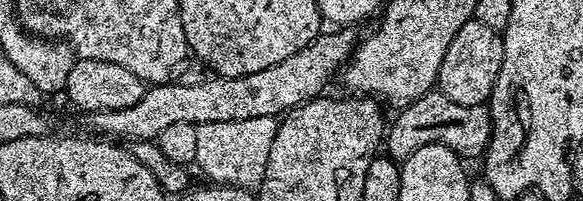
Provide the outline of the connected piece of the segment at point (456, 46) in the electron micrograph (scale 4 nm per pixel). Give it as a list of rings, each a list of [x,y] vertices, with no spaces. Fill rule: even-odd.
[[[471,20],[459,27],[455,39],[447,47],[447,55],[443,55],[443,67],[439,67],[436,88],[451,103],[464,105],[485,105],[491,91],[495,87],[495,79],[499,75],[499,67],[503,67],[502,34],[491,31],[484,23]]]

